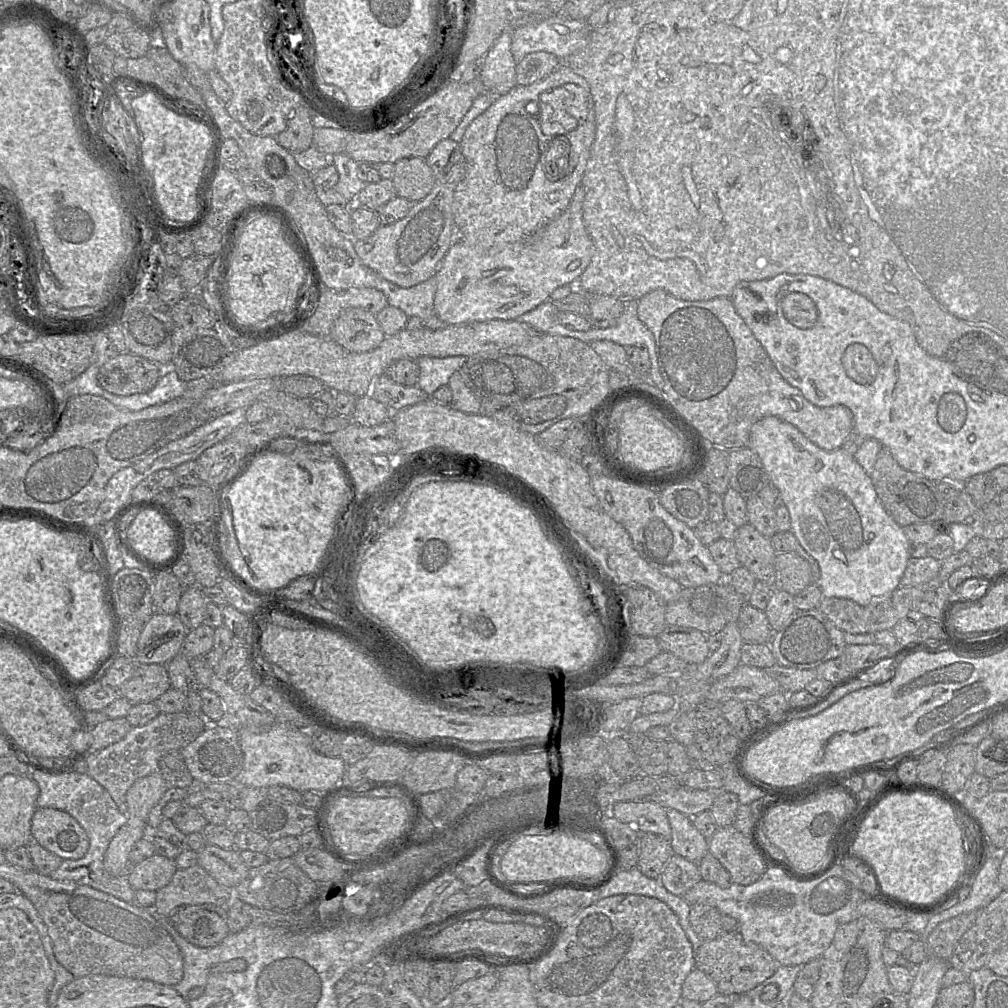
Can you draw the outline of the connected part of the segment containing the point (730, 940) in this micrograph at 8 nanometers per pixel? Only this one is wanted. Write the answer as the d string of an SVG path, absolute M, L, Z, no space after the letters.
M739 932L722 933L716 939L703 941L694 952L695 968L709 976L716 984L718 993L730 996L747 994L751 989L771 977L777 962L760 945L745 941Z

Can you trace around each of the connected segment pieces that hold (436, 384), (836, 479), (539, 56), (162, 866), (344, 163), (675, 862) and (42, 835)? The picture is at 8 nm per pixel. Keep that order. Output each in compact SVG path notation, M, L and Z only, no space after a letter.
M422 356L416 359L419 365L417 386L431 397L441 386L448 386L451 375L461 369L467 358L465 356L444 358Z
M768 416L757 421L751 428L749 447L755 451L765 469L768 481L780 492L782 503L790 515L790 531L794 534L800 545L812 556L820 568L819 588L823 597L837 597L851 600L861 606L866 606L873 599L889 594L900 586L900 581L907 567L910 555L908 552L909 539L904 528L900 526L886 511L873 486L870 475L856 461L855 457L842 448L826 451L811 442L797 427L775 416Z
M538 51L527 54L516 64L516 83L520 86L531 85L551 74L560 65L555 55Z
M155 853L131 865L128 880L135 890L157 891L170 882L177 869L175 860Z
M345 153L331 156L331 163L336 167L339 180L334 187L346 199L346 205L355 204L359 192L366 183L361 178L359 163Z
M673 854L659 876L660 882L672 894L683 896L700 880L703 880L698 863Z
M37 808L31 820L32 841L64 859L82 858L89 849L83 827L65 811Z

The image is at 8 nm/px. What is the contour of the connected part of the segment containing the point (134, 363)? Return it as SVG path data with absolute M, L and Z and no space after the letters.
M118 353L99 367L98 384L106 391L126 396L151 390L163 373L157 363L130 353Z

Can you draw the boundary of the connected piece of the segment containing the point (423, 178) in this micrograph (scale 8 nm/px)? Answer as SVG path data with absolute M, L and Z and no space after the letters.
M404 158L394 164L392 182L396 197L411 203L423 200L435 187L436 178L426 158Z

